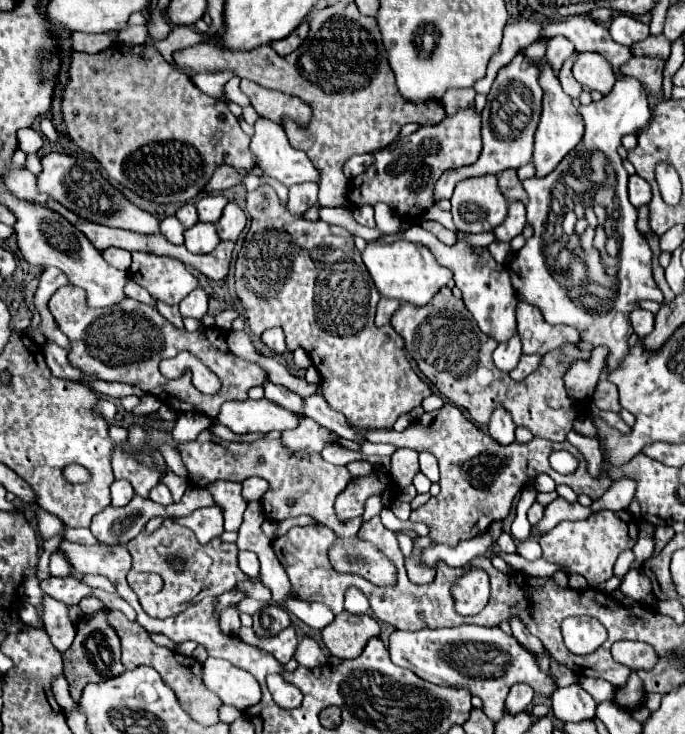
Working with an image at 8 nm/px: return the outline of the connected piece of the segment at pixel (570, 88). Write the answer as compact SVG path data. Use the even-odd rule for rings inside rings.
M575 53L563 63L561 67L561 73L559 73L559 81L561 81L561 87L563 91L571 97L571 99L579 99L579 93L583 91L583 85L573 77L571 73L571 65L573 65L573 59L575 59Z

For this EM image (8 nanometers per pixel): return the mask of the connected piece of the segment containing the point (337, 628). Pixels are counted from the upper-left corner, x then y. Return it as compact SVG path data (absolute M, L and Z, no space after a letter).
M339 613L331 625L323 629L323 643L331 655L341 659L353 659L363 651L363 645L381 633L379 623L369 615Z

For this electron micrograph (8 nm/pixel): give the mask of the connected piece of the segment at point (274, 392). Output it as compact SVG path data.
M265 381L265 383L263 383L263 389L265 389L265 397L267 397L269 401L275 401L277 405L287 407L287 409L291 409L293 413L299 413L299 415L303 413L303 399L301 399L297 393L289 391L287 387L275 385L275 383L271 383L271 381Z

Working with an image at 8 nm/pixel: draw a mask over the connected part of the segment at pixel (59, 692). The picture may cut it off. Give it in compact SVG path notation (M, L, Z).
M63 675L53 681L53 695L55 695L55 699L57 699L57 703L61 705L63 711L67 711L67 713L73 711L73 703L75 701L69 695L69 685L67 685L67 681L65 681Z

